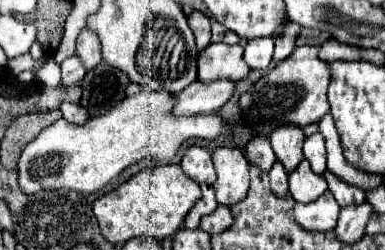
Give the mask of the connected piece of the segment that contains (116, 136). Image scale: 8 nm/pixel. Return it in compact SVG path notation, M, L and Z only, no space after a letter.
M142 88L138 96L126 96L108 114L90 118L82 126L74 126L60 118L44 128L22 152L18 162L18 184L24 194L42 190L76 190L78 194L94 194L120 176L122 170L144 158L170 162L182 142L188 138L218 138L224 128L216 112L186 118L172 118L174 96Z

